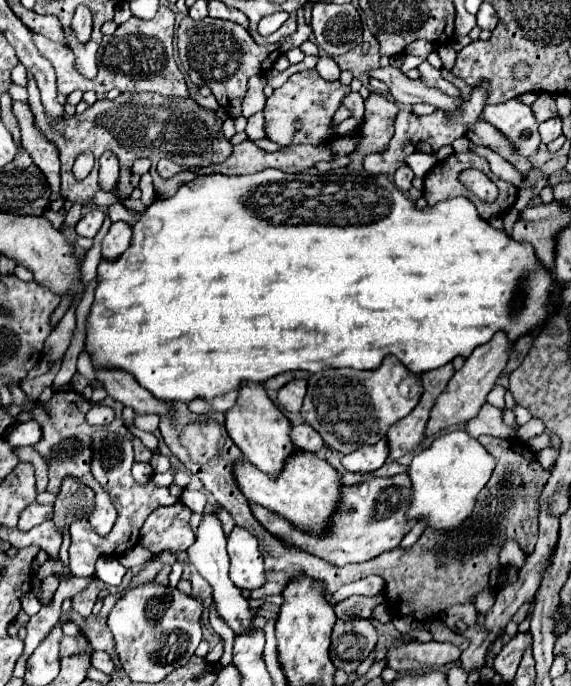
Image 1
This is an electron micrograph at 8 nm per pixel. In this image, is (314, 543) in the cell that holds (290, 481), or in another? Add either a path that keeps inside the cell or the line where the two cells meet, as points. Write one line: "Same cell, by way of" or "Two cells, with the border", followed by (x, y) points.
Two cells, with the border (283, 517), (286, 517), (287, 520), (290, 520), (294, 525), (300, 527), (300, 529), (309, 531), (322, 530), (328, 523)

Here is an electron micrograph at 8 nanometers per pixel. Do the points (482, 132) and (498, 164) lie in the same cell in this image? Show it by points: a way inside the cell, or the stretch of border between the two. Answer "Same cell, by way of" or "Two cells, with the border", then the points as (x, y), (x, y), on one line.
Two cells, with the border (470, 143), (490, 148), (492, 151), (495, 151), (497, 152), (497, 154), (500, 154), (504, 159), (507, 159)

